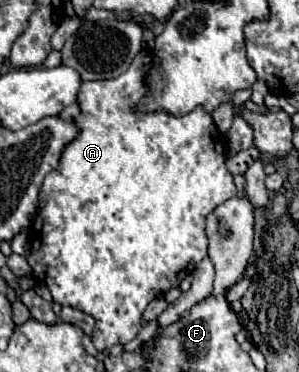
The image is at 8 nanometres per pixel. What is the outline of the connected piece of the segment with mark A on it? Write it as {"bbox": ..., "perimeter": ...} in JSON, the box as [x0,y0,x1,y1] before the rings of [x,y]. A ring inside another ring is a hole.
{"bbox":[29,49,237,351],"perimeter":[[[143,49],[131,63],[131,67],[115,79],[101,79],[101,81],[87,81],[81,85],[79,95],[77,95],[77,105],[79,105],[79,115],[73,119],[75,125],[79,127],[77,137],[63,149],[61,159],[57,169],[53,169],[41,187],[39,193],[39,209],[35,213],[35,219],[31,223],[31,255],[29,255],[29,265],[33,267],[33,275],[45,283],[53,295],[53,301],[61,305],[75,307],[83,313],[89,313],[95,319],[95,331],[93,331],[93,345],[99,351],[111,349],[115,345],[125,345],[129,343],[141,329],[141,315],[147,307],[149,301],[155,297],[167,293],[173,287],[179,287],[179,283],[193,271],[193,267],[207,255],[207,237],[203,229],[205,215],[219,205],[219,201],[227,201],[227,197],[235,197],[237,187],[233,183],[231,173],[225,167],[225,137],[217,131],[211,113],[207,113],[203,107],[197,107],[189,111],[183,117],[169,115],[165,111],[141,111],[139,101],[149,93],[147,87],[147,73],[153,65],[153,51]]]}

